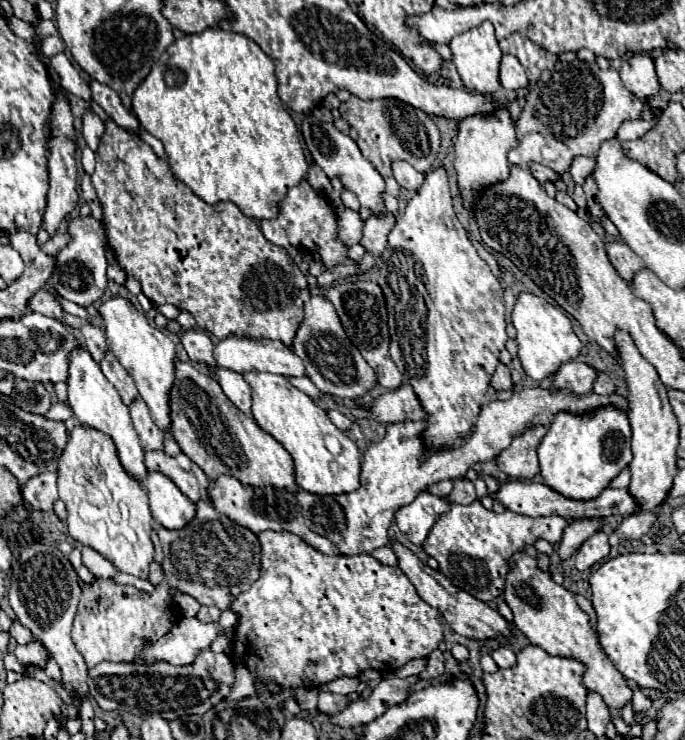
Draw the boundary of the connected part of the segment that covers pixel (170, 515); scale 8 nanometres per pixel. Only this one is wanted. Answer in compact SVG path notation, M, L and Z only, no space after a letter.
M148 471L144 487L150 497L150 511L154 521L166 529L182 529L196 515L196 505L184 497L176 483L164 473Z

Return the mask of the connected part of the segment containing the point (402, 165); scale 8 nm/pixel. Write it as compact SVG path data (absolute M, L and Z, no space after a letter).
M394 161L392 163L392 171L396 181L400 183L400 187L408 189L408 191L418 191L420 185L424 183L424 175L418 173L412 165L408 165L406 161Z

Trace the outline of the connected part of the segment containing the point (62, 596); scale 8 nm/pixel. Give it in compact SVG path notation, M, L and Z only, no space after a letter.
M34 541L28 547L24 547L20 557L12 565L8 599L18 621L24 627L28 627L34 633L34 637L48 649L48 653L58 661L62 669L64 689L68 691L78 689L82 693L88 693L88 685L86 685L88 667L82 655L76 651L70 637L76 605L80 599L80 587L78 587L78 575L72 569L68 557L62 555L56 547L44 545L40 541Z

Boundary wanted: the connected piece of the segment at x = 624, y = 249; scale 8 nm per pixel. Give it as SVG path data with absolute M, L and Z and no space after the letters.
M610 241L606 243L606 253L610 257L610 263L614 265L614 269L620 273L620 277L624 277L628 283L632 281L634 273L638 269L644 269L644 261L624 243L624 241Z

